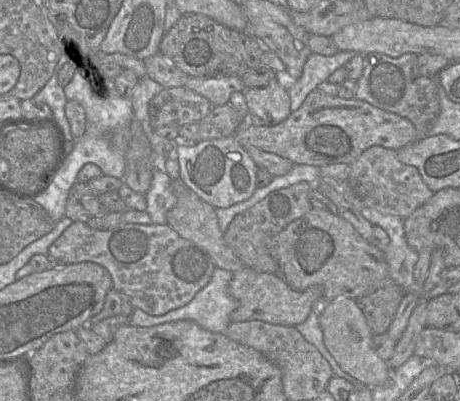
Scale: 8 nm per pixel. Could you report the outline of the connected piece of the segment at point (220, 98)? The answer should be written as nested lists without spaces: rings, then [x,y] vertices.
[[[239,76],[188,78],[185,87],[207,98],[213,106],[228,104],[232,93],[246,90]]]

